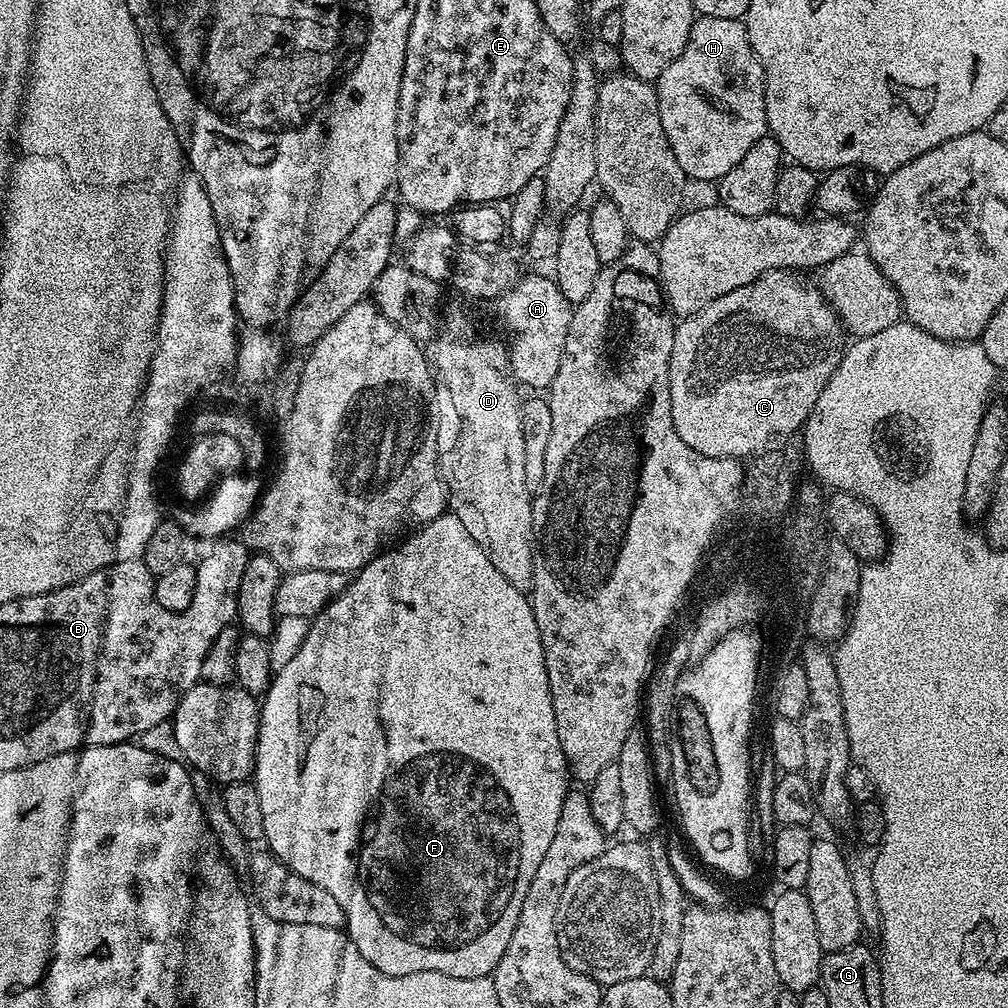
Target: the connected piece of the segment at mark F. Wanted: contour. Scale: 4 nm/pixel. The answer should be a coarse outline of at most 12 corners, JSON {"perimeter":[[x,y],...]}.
{"perimeter":[[461,521],[260,704],[267,851],[391,976],[491,977],[570,790]]}

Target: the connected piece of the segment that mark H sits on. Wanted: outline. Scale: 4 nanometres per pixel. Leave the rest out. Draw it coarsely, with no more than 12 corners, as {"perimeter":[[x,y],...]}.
{"perimeter":[[693,19],[654,81],[689,181],[769,135],[743,19]]}

